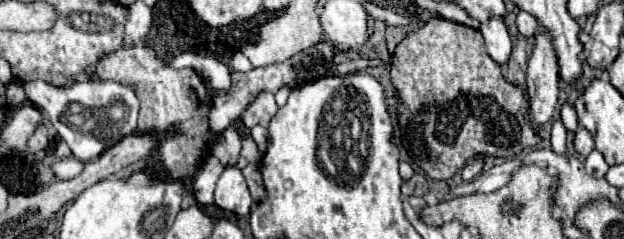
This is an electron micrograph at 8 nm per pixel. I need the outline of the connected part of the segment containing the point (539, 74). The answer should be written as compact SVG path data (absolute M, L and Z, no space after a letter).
M538 27L536 47L528 61L526 85L530 99L530 119L536 125L544 125L552 121L552 115L558 107L558 67L552 51L550 37Z

